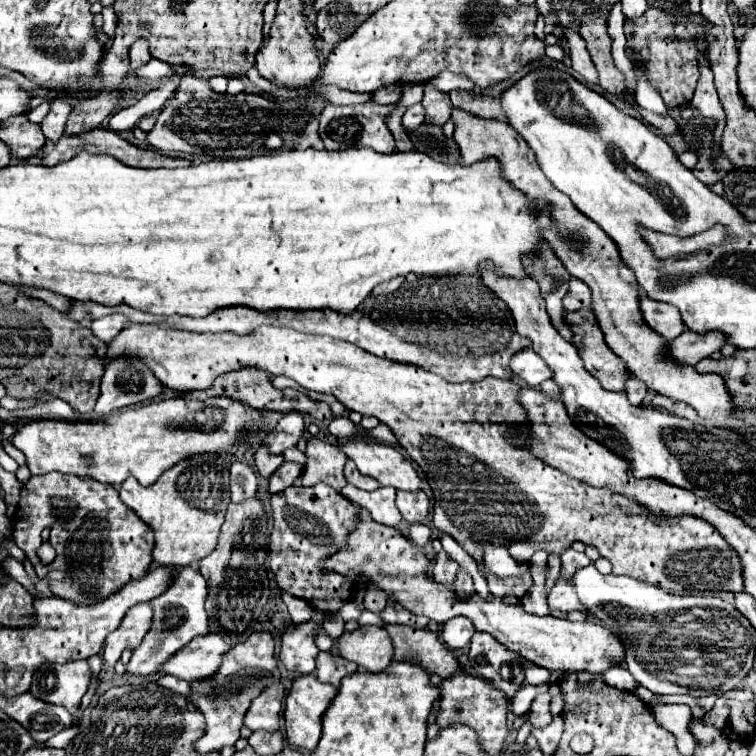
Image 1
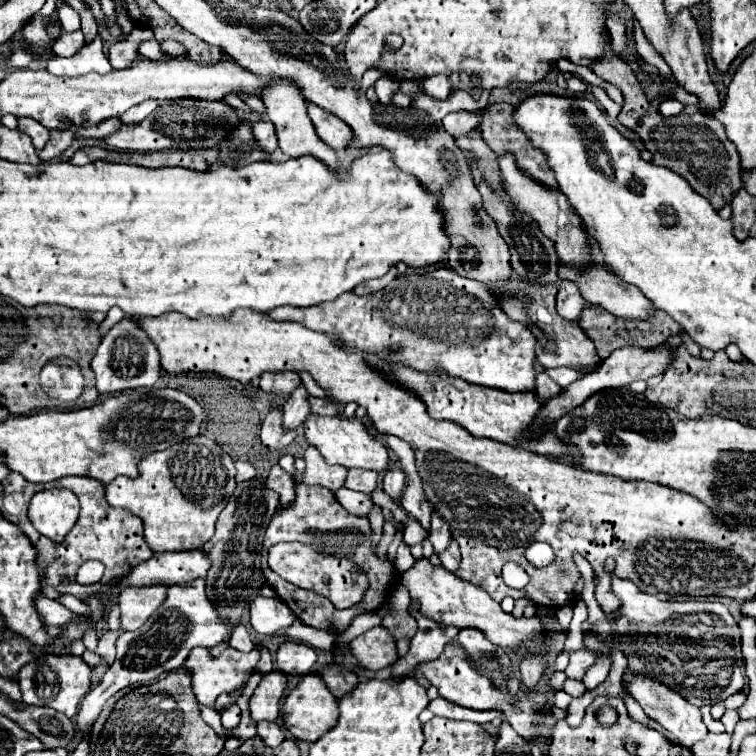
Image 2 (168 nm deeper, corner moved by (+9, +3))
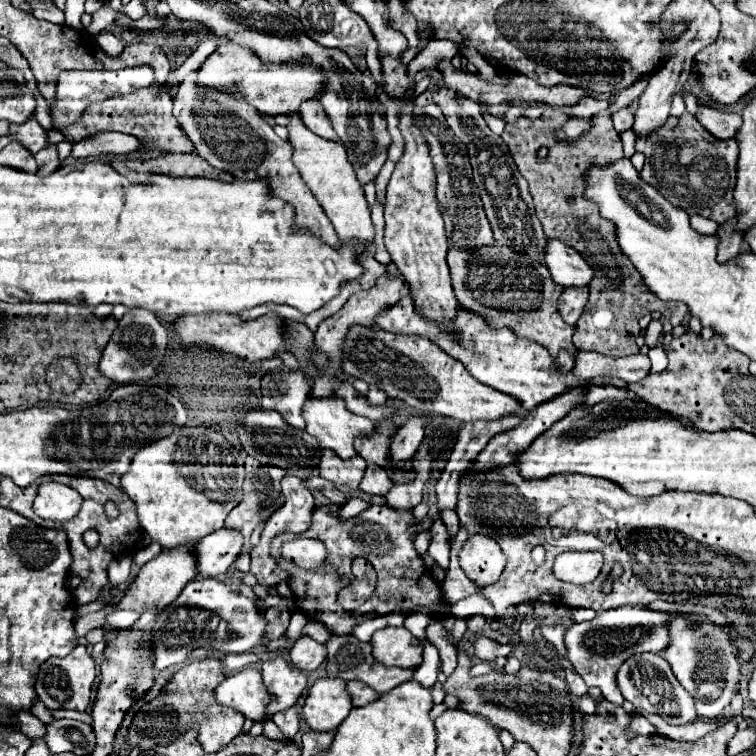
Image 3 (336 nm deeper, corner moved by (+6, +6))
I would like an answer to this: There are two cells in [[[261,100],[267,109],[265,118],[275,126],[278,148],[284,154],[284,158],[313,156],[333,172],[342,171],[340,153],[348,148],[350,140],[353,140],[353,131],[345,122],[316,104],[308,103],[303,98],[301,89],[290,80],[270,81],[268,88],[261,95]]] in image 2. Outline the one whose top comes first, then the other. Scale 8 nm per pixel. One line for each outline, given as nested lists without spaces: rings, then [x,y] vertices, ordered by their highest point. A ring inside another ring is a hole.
[[[290,80],[270,81],[268,88],[261,95],[261,100],[266,106],[265,118],[273,122],[278,137],[278,148],[284,154],[284,158],[301,158],[301,156],[313,156],[330,168],[333,172],[342,171],[341,154],[333,151],[317,136],[313,123],[308,116],[308,101],[303,98],[301,89]]]
[[[308,103],[308,116],[313,123],[317,136],[333,151],[342,153],[353,140],[353,131],[335,114],[326,112],[316,104]]]

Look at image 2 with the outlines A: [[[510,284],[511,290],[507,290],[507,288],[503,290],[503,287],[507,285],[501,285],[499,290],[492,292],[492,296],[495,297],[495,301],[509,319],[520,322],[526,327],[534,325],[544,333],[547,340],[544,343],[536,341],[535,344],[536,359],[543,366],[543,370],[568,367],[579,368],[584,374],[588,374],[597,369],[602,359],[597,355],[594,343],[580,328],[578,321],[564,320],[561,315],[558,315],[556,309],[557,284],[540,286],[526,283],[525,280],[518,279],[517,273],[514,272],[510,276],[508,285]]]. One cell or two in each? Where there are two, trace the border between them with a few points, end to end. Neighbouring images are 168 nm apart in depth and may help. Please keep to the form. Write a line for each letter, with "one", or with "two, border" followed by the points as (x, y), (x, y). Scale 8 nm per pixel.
A: one

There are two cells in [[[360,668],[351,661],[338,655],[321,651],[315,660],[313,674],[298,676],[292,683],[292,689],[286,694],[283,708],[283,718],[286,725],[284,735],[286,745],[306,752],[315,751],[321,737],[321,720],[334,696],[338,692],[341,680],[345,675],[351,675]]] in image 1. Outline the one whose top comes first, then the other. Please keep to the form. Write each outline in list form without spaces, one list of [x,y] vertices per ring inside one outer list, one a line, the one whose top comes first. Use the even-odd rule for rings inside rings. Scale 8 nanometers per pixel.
[[[321,651],[315,660],[315,671],[313,674],[321,683],[330,683],[339,687],[345,675],[351,675],[360,668],[351,661],[347,661],[338,655]]]
[[[314,674],[298,676],[292,683],[292,689],[286,694],[283,708],[283,718],[286,725],[284,735],[286,745],[306,752],[315,751],[321,737],[321,720],[328,709],[338,688],[330,683],[321,683]]]

